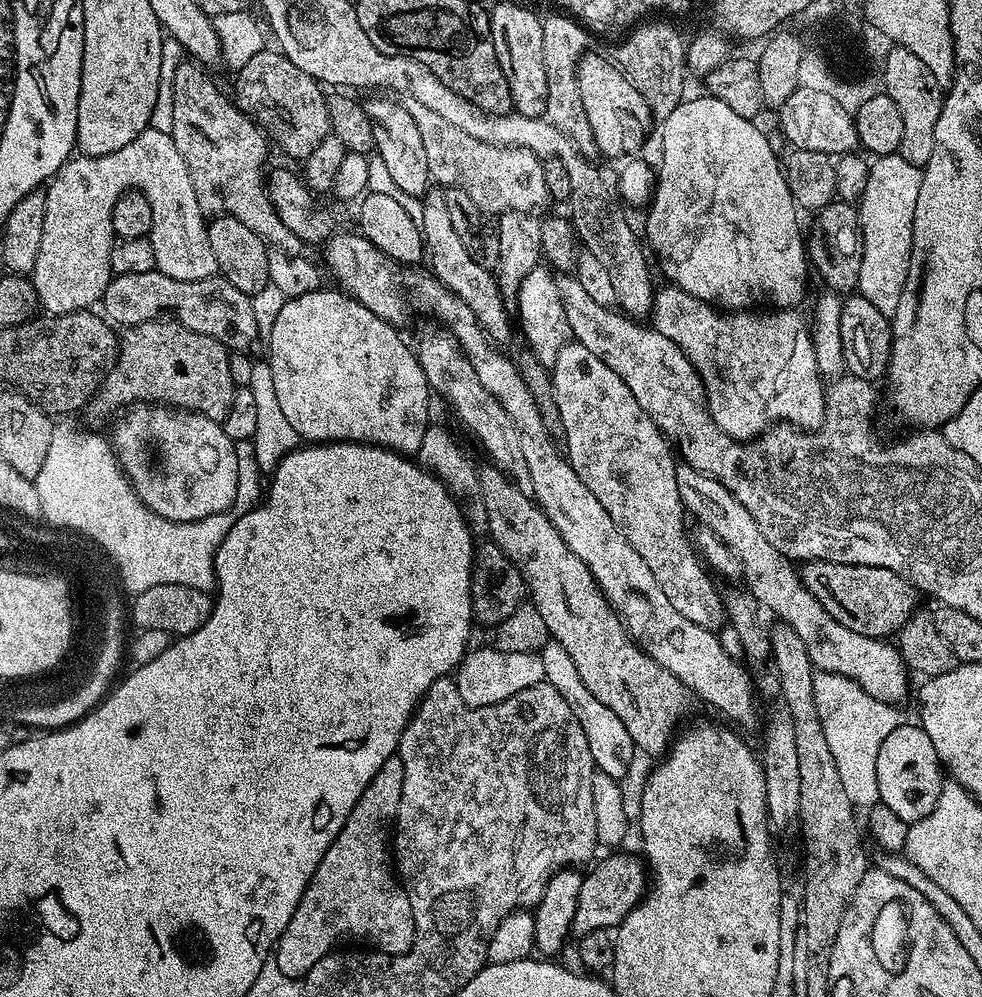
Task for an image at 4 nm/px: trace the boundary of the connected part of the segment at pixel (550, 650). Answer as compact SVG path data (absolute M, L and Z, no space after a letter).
M550 638L538 655L542 662L545 683L558 690L558 694L565 698L566 704L573 711L574 716L578 718L579 725L582 726L583 733L586 734L592 763L599 771L609 774L611 777L619 780L625 779L624 776L634 760L634 754L636 755L636 747L630 734L627 733L626 726L619 721L618 714L597 700L594 694L591 694L586 684L582 682L581 674L575 669L570 654L566 653L566 649L557 640Z

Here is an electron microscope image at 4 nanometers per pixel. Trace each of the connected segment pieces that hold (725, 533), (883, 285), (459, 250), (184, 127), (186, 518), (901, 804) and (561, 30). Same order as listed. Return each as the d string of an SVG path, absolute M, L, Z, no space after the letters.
M685 462L676 467L678 492L685 511L696 516L703 527L713 533L733 554L741 566L742 577L748 582L747 591L761 605L791 625L800 638L802 646L812 659L813 669L821 672L833 672L854 679L861 688L876 699L893 706L900 706L908 696L908 676L910 669L900 657L900 649L895 643L875 636L854 634L854 630L846 630L842 622L838 622L814 598L810 590L800 581L797 565L789 560L762 535L758 530L758 522L742 506L742 502L723 484L705 472L696 471Z
M899 154L875 157L868 165L866 190L858 201L860 225L862 226L862 274L858 285L859 295L870 298L882 314L892 317L898 310L902 290L906 286L906 274L912 253L912 231L914 230L914 206L918 206L918 190L922 190L924 169L906 162Z
M429 187L422 197L422 203L424 205L421 206L420 212L418 211L418 223L420 233L424 235L426 264L432 267L429 268L431 273L455 296L462 298L466 306L470 306L474 318L482 325L488 339L504 346L512 336L512 328L508 325L508 312L504 309L506 299L500 293L495 275L489 269L478 266L478 262L470 258L466 246L462 246L462 238L458 238L458 230L454 230L454 225L450 222L450 213L446 210L446 198L439 187Z
M191 58L185 59L174 70L174 126L171 134L174 146L178 146L178 154L182 154L190 170L194 194L198 194L198 206L208 218L222 215L238 218L238 222L250 226L254 234L258 234L277 252L285 252L291 256L305 255L304 241L282 223L282 218L278 218L268 197L264 163L268 160L270 140L265 129L247 112L241 112L229 97L228 101L223 90L208 77L208 72L209 69L205 65Z
M144 402L129 407L124 414L125 416L112 428L110 443L116 453L117 460L120 461L120 467L123 468L125 476L128 477L128 481L132 484L133 490L136 491L138 498L148 509L154 514L158 514L162 518L173 520L174 522L190 522L198 518L206 518L210 514L227 512L231 509L234 498L236 497L236 491L238 490L238 458L236 457L234 441L224 433L223 427L217 421L206 418L200 412L181 410L175 406L149 406Z
M901 722L887 735L878 752L877 780L879 803L890 806L890 810L894 810L894 814L898 814L898 818L905 820L908 825L932 813L946 780L934 750L934 742L930 742L930 734L926 734L919 723Z
M564 14L547 16L541 21L543 62L547 76L547 110L545 117L560 133L566 134L576 143L581 151L593 149L593 134L580 106L580 96L576 68L585 55L595 51L597 41L583 25Z

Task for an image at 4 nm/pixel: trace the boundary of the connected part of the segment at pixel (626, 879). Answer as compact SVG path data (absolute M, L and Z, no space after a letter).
M620 852L617 856L606 857L605 860L597 859L584 872L582 890L578 890L578 910L574 910L573 937L579 938L594 930L615 929L624 921L626 914L630 914L630 910L634 910L644 899L646 864L639 855L636 856L627 856Z

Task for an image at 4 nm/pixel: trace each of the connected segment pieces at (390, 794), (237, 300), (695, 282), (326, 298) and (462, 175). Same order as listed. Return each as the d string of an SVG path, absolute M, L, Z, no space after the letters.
M399 754L386 758L386 762L378 766L378 774L370 778L370 786L362 790L362 798L354 802L354 810L350 810L342 830L334 842L330 842L326 854L322 854L322 862L318 862L298 902L298 910L294 910L294 918L290 918L275 946L274 959L282 974L300 980L312 969L314 962L339 945L336 943L340 939L361 940L364 943L361 945L386 956L403 956L412 949L412 943L416 941L414 910L410 906L410 898L404 892L404 885L394 871L394 856L390 851L390 829L396 819L398 802L402 802L402 778L406 778L406 770L402 770Z
M155 270L146 274L122 274L113 275L102 288L102 309L103 315L107 317L113 325L131 326L141 324L147 320L159 320L161 318L172 317L177 324L186 326L198 334L213 336L218 342L222 342L229 350L247 349L247 344L252 339L257 339L257 324L255 314L252 309L252 301L246 293L238 290L235 286L230 286L226 278L219 274L201 280L175 280L166 274Z
M701 94L691 100L685 98L668 117L659 125L660 128L660 166L655 169L655 189L647 205L648 221L644 224L643 235L651 255L660 259L660 268L669 276L671 283L681 288L686 294L706 301L721 310L748 310L753 306L771 306L776 310L792 310L804 300L804 291L808 288L808 272L810 276L810 261L806 251L806 236L800 232L798 209L792 200L790 190L786 186L781 157L776 157L770 141L764 137L760 128L755 128L752 120L742 118L742 114L734 114L726 102L718 102L718 98Z
M343 291L311 292L285 299L282 310L278 313L278 318L274 321L274 328L266 337L268 344L268 356L266 362L274 374L274 394L278 394L278 406L282 406L282 414L286 414L286 422L294 426L294 430L305 441L308 442L351 442L354 444L375 444L377 448L391 448L392 451L401 454L419 453L422 446L422 434L430 427L428 420L428 394L430 387L426 374L417 360L417 353L396 333L397 329L393 325L387 324L378 314L366 310L358 301Z
M405 99L403 106L410 110L410 118L418 122L422 146L426 149L428 175L437 185L466 190L466 195L474 198L480 209L489 214L511 211L535 213L540 210L536 208L549 203L544 160L541 157L525 148L503 148L470 138L470 134L458 130L458 126L452 126L434 110L426 110L422 102Z

